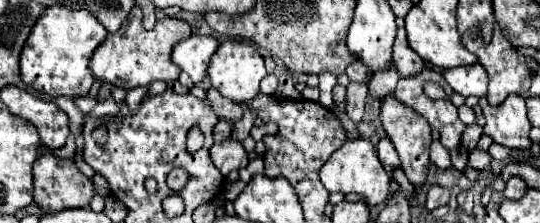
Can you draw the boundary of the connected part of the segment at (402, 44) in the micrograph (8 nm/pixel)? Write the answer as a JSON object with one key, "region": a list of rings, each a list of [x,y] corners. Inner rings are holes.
{"region":[[[399,30],[397,32],[395,44],[393,44],[393,62],[395,62],[395,68],[397,68],[399,78],[419,76],[423,72],[423,68],[425,68],[425,62],[407,44],[405,30]]]}

